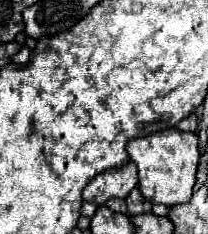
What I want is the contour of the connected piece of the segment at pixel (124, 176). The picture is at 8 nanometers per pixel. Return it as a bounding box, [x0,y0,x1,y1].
[82,162,136,204]

